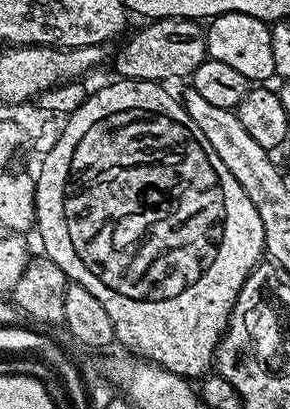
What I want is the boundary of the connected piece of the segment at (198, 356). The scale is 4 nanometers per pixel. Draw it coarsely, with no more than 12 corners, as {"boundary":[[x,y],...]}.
{"boundary":[[155,81],[35,173],[44,256],[116,344],[214,368],[263,219]]}

